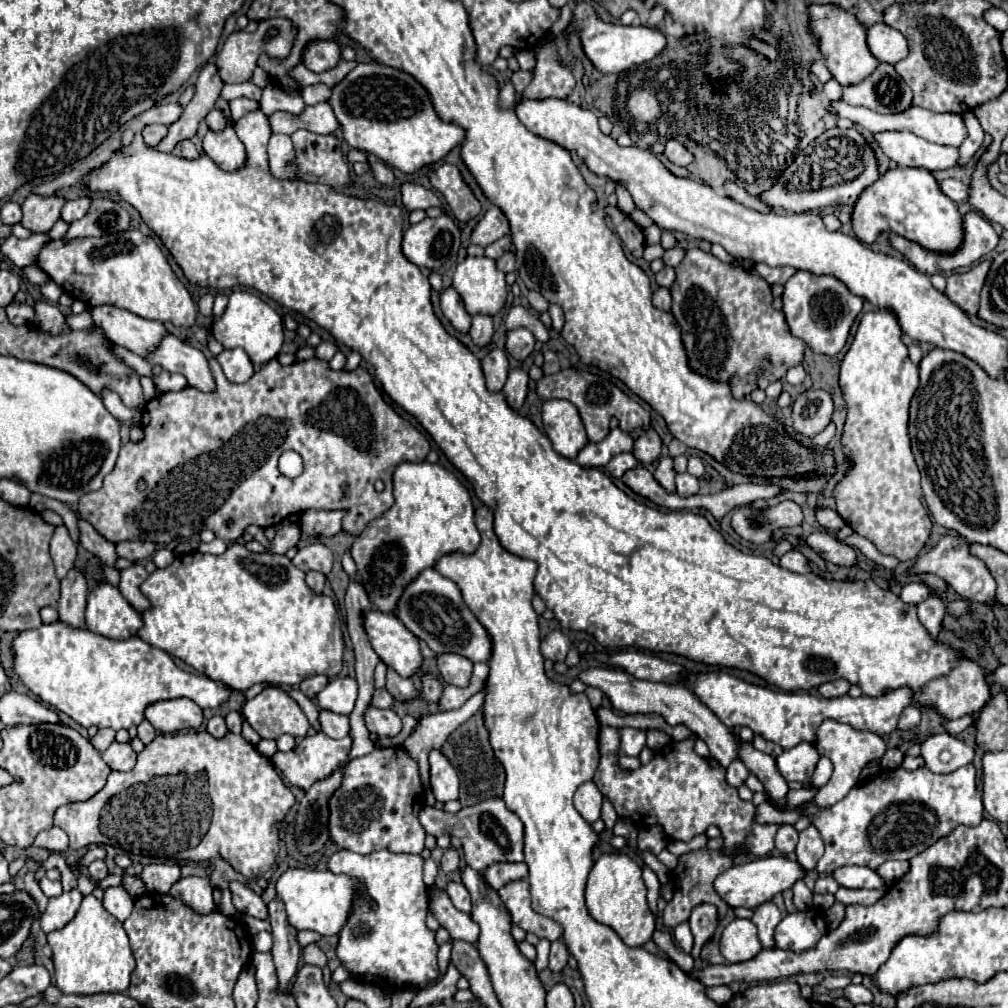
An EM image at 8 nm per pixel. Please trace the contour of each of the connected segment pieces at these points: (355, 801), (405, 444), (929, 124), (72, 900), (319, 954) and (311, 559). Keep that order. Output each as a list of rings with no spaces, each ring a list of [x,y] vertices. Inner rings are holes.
[[[374,748],[362,758],[348,762],[344,770],[342,788],[338,788],[330,800],[330,836],[332,840],[356,854],[372,854],[372,850],[392,850],[420,854],[424,850],[426,832],[418,822],[418,812],[424,806],[424,790],[418,776],[416,762],[408,756],[404,748]]]
[[[216,358],[210,360],[210,368],[214,372],[214,378],[216,378],[216,392],[212,394],[206,394],[206,392],[200,392],[192,386],[186,386],[184,390],[180,392],[164,392],[156,398],[152,398],[144,412],[142,412],[142,430],[144,430],[144,440],[138,442],[138,444],[132,444],[128,442],[122,450],[120,450],[120,456],[118,456],[118,462],[116,462],[116,468],[104,478],[104,484],[100,490],[96,492],[88,492],[80,498],[78,502],[78,514],[90,522],[106,540],[118,544],[122,540],[146,540],[146,542],[154,542],[154,544],[170,544],[172,540],[180,540],[180,538],[190,538],[192,534],[202,532],[202,530],[212,530],[216,534],[216,538],[224,540],[226,544],[234,544],[242,534],[244,530],[250,526],[250,524],[256,524],[260,528],[268,528],[268,526],[276,526],[280,524],[284,518],[288,518],[290,514],[300,514],[304,510],[344,510],[346,516],[342,518],[342,528],[346,534],[360,534],[364,530],[364,526],[376,518],[380,518],[380,514],[384,514],[392,502],[394,502],[394,496],[392,496],[392,474],[396,470],[396,466],[400,462],[424,462],[428,452],[430,452],[430,444],[428,440],[422,436],[420,430],[416,430],[410,422],[406,422],[402,416],[398,416],[382,398],[382,394],[376,390],[370,374],[362,368],[356,368],[354,372],[334,372],[328,368],[328,362],[324,360],[318,360],[318,358],[312,358],[312,360],[306,360],[306,362],[296,362],[296,364],[290,364],[290,366],[282,366],[278,364],[278,360],[272,360],[268,364],[264,364],[258,372],[254,372],[254,376],[244,382],[244,384],[234,384],[234,382],[228,382],[228,378],[224,376],[220,364],[216,362]],[[286,450],[296,450],[302,458],[304,458],[304,472],[290,480],[290,478],[284,478],[278,470],[278,456]],[[380,472],[382,472],[382,480],[386,484],[384,492],[376,492],[374,490],[374,482],[380,478]],[[138,478],[144,478],[148,488],[144,492],[138,492],[136,488],[136,482]],[[226,520],[232,520],[232,526],[226,526]]]
[[[838,100],[838,102],[832,102],[834,106],[834,112],[840,116],[840,118],[848,118],[864,128],[868,128],[870,132],[886,132],[886,130],[900,130],[900,132],[912,132],[928,142],[934,142],[934,144],[942,144],[942,146],[960,146],[964,142],[964,138],[968,136],[968,130],[962,122],[962,118],[958,114],[936,114],[932,110],[924,110],[924,108],[918,108],[918,106],[912,106],[908,108],[906,112],[900,112],[900,114],[878,114],[878,112],[872,112],[868,108],[858,108],[858,106],[850,106],[846,104],[844,100]]]
[[[72,888],[70,892],[62,892],[56,898],[50,898],[48,906],[40,918],[42,930],[48,934],[52,930],[64,928],[78,912],[80,902],[82,902],[82,894],[78,892],[78,888]]]
[[[306,944],[304,948],[302,948],[302,960],[306,962],[306,964],[316,964],[316,966],[326,966],[326,956],[324,956],[324,952],[318,948],[318,944]]]
[[[320,542],[308,544],[308,546],[298,550],[298,554],[294,556],[292,564],[296,568],[304,570],[304,572],[318,570],[322,574],[330,574],[330,570],[332,570],[332,552]]]

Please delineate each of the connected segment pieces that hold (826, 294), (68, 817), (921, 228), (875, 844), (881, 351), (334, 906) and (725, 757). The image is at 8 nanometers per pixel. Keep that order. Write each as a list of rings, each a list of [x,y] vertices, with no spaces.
[[[798,270],[784,286],[782,294],[784,316],[794,336],[802,338],[816,354],[836,356],[850,334],[850,326],[862,310],[862,298],[854,296],[838,278],[816,276],[812,272]]]
[[[176,732],[176,734],[158,734],[140,754],[138,754],[138,762],[130,772],[110,772],[106,786],[94,794],[90,800],[86,802],[72,802],[66,806],[60,806],[54,812],[54,824],[60,826],[68,838],[70,838],[70,848],[78,850],[90,844],[110,844],[116,846],[128,854],[142,854],[142,856],[152,856],[152,858],[174,858],[174,860],[194,860],[194,862],[202,862],[202,860],[210,860],[210,858],[224,858],[232,864],[234,870],[238,870],[240,874],[244,874],[246,878],[258,878],[260,874],[268,872],[272,868],[272,864],[276,862],[278,856],[278,828],[276,824],[280,824],[284,820],[284,816],[288,814],[288,810],[294,804],[294,794],[284,786],[282,778],[278,776],[278,772],[274,770],[272,762],[262,756],[248,740],[244,740],[240,734],[232,734],[228,732],[224,738],[214,738],[208,732]]]
[[[894,168],[866,188],[852,214],[852,228],[860,242],[872,244],[882,232],[902,236],[932,254],[952,254],[964,242],[964,226],[958,206],[942,194],[932,172],[924,168]]]
[[[972,764],[950,774],[934,774],[926,766],[914,772],[904,768],[882,770],[868,782],[854,786],[848,796],[830,808],[806,804],[806,816],[822,834],[826,846],[824,860],[818,862],[816,870],[830,874],[846,864],[878,868],[886,860],[910,860],[956,826],[970,826],[970,812],[984,812]]]
[[[872,310],[860,320],[856,336],[840,366],[840,388],[848,406],[848,418],[844,424],[842,442],[852,456],[854,466],[834,490],[838,514],[860,536],[872,540],[872,544],[888,556],[898,560],[912,560],[926,544],[932,522],[922,506],[920,472],[914,462],[908,438],[908,406],[918,388],[918,366],[908,358],[908,348],[902,344],[902,330],[892,310]]]
[[[290,868],[286,870],[278,884],[276,894],[286,904],[286,914],[290,924],[296,930],[316,930],[322,936],[340,934],[344,922],[350,918],[352,900],[356,892],[354,878],[346,874],[334,874],[330,870],[304,870],[304,868]]]
[[[594,666],[588,668],[584,672],[580,672],[578,680],[582,680],[588,686],[594,686],[598,690],[602,690],[610,702],[612,708],[622,712],[622,714],[638,714],[638,712],[654,712],[660,714],[666,724],[670,726],[678,726],[684,724],[688,726],[698,738],[702,738],[708,748],[710,748],[710,756],[720,762],[720,766],[728,766],[732,760],[738,758],[738,742],[734,740],[730,728],[716,718],[716,714],[712,714],[712,710],[708,710],[708,706],[704,706],[704,702],[700,702],[700,698],[696,698],[696,694],[692,694],[692,690],[688,690],[688,686],[682,684],[662,684],[662,682],[648,682],[648,680],[638,680],[632,674],[628,674],[626,670],[620,668],[608,668],[608,666]]]

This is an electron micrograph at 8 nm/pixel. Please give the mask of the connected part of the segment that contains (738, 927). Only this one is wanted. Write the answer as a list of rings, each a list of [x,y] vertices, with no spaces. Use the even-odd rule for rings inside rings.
[[[750,920],[730,922],[720,938],[720,952],[730,964],[752,960],[762,950],[756,926]]]

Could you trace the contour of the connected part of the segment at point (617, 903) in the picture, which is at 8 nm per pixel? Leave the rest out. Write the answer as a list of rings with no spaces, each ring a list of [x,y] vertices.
[[[602,854],[598,858],[588,876],[586,908],[596,922],[610,926],[630,948],[646,944],[656,928],[654,916],[646,902],[646,884],[642,880],[642,870],[626,854]]]

